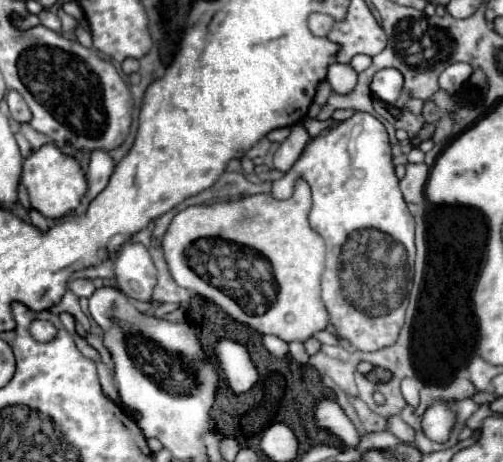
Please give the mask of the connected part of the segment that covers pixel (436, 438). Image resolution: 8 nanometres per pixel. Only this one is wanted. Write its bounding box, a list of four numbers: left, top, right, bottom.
[421,400,457,442]

